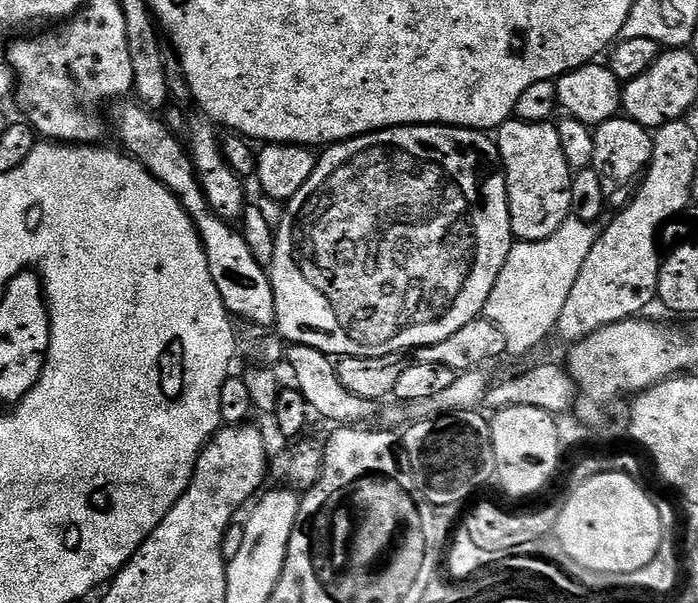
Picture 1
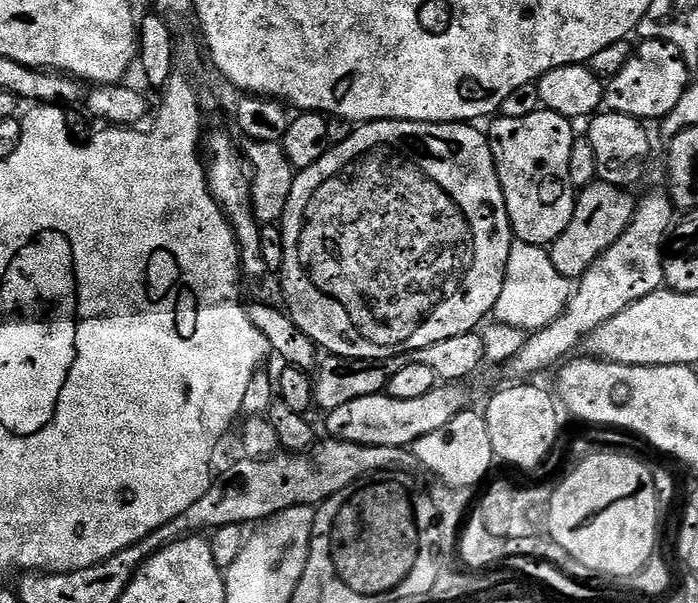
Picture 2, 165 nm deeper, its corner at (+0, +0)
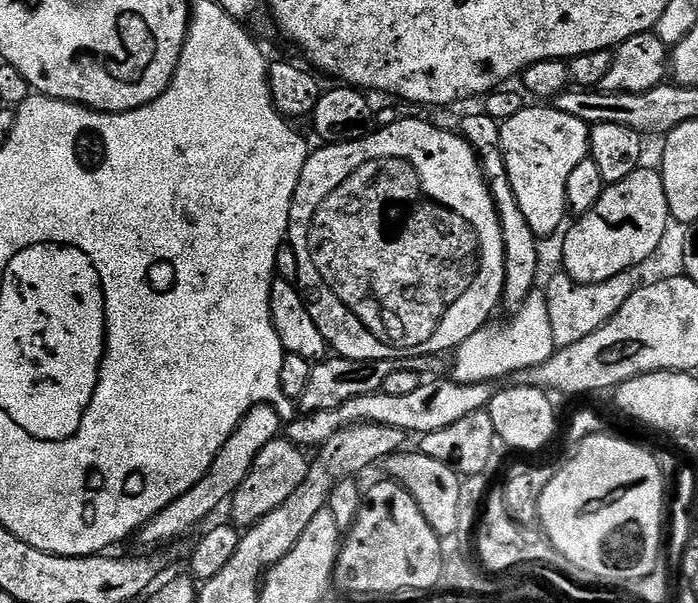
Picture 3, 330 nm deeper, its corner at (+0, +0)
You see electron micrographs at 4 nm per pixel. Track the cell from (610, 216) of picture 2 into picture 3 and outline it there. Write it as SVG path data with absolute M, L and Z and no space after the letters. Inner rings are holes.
M647 166L634 170L622 182L605 187L602 198L588 212L575 217L576 225L565 231L563 271L576 284L606 282L623 272L631 273L660 248L668 232L670 217L663 175Z

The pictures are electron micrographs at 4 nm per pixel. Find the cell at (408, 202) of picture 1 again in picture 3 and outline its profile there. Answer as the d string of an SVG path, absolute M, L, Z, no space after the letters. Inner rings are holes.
M396 120L393 124L388 124L385 128L377 127L375 130L363 136L361 140L351 140L345 144L324 144L320 149L313 151L308 157L306 166L300 175L300 181L296 187L296 193L292 199L292 209L288 219L287 243L294 250L298 258L298 287L304 293L304 300L308 303L310 318L314 318L318 330L322 330L322 338L326 338L329 349L335 355L345 356L347 360L408 360L412 356L434 356L437 354L451 353L459 345L470 338L475 331L487 325L493 319L492 311L496 308L496 303L501 303L504 295L504 243L500 233L500 217L496 215L496 207L492 201L492 195L488 192L488 187L484 181L484 175L480 172L480 164L476 160L475 150L468 145L467 140L455 131L447 132L444 128L435 128L432 124L427 124L424 120Z

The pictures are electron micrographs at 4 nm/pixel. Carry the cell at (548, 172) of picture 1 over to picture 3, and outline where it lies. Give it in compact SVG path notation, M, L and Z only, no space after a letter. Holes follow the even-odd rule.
M525 106L521 112L514 114L514 118L501 123L500 149L506 158L506 174L510 178L514 198L518 198L518 210L522 210L532 233L544 238L561 231L560 223L568 208L566 182L578 167L578 162L590 156L590 125L553 106L536 107L540 108Z

